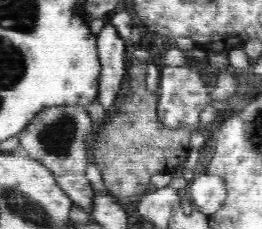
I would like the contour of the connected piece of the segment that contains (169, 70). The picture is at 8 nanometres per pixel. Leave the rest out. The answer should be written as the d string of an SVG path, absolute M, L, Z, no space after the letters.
M160 66L160 96L156 115L158 121L166 129L189 129L200 131L199 127L201 112L207 108L210 102L207 102L208 91L206 85L201 81L197 73L182 68L181 66Z

